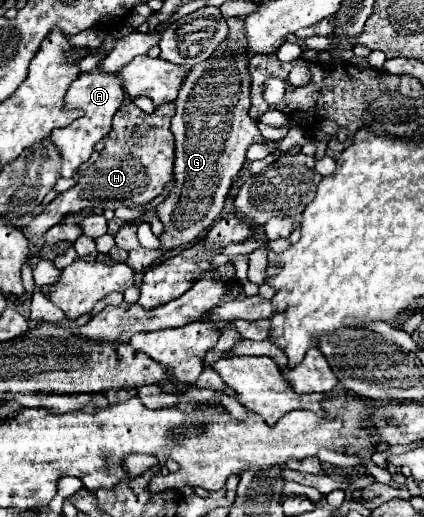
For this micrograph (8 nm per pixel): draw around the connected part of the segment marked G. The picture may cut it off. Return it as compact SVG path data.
M228 18L228 28L230 34L224 40L224 44L220 44L220 48L216 48L216 52L208 60L196 64L190 70L176 98L176 114L172 118L172 134L176 140L176 158L174 158L176 186L170 190L168 198L156 206L158 218L164 224L164 232L160 236L162 248L178 248L182 244L188 244L196 240L200 234L208 232L208 228L212 228L230 194L234 176L244 166L246 150L252 144L264 144L276 148L276 142L262 138L256 120L248 116L248 108L250 108L248 56L240 56L240 48L244 48L244 24L240 24L240 18Z

